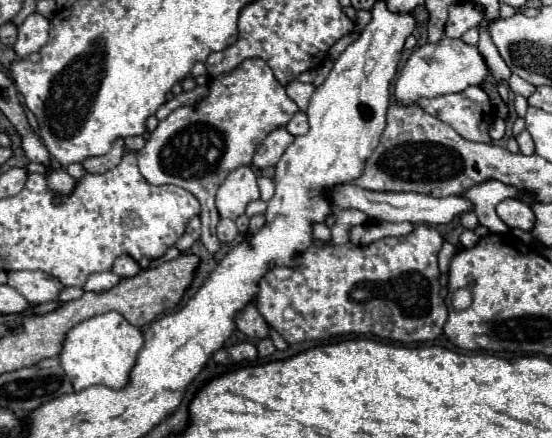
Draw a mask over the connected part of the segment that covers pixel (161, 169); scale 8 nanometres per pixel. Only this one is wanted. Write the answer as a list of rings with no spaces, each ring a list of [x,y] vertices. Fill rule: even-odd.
[[[258,57],[246,59],[234,71],[210,79],[208,95],[194,107],[178,107],[158,123],[146,145],[136,153],[140,173],[152,185],[170,183],[196,195],[202,205],[200,241],[210,253],[216,253],[220,249],[216,237],[220,217],[214,205],[214,193],[220,179],[226,179],[230,171],[242,165],[250,165],[256,145],[274,129],[284,127],[296,111],[298,107],[286,95],[284,85],[276,81],[268,63]]]

